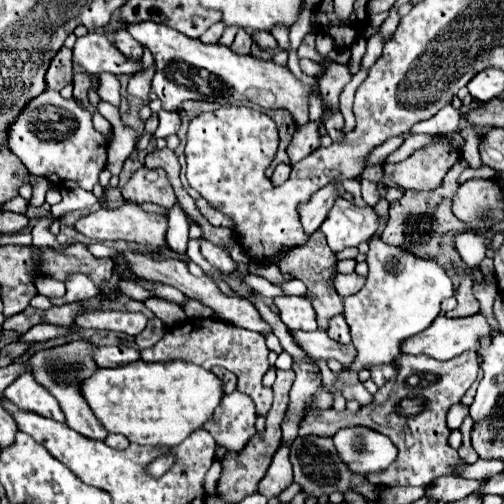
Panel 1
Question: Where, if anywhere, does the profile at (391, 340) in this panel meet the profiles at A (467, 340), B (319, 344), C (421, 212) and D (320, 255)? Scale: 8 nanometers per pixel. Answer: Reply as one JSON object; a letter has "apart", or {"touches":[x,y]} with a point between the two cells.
{"A":{"touches":[417,333]},"B":{"touches":[355,356]},"C":{"touches":[410,250]},"D":{"touches":[343,306]}}

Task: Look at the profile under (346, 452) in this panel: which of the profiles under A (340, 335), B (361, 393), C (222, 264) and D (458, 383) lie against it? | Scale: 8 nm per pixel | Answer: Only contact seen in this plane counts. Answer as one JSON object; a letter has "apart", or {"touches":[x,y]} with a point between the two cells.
{"A":"apart","B":"apart","C":"apart","D":{"touches":[380,434]}}

